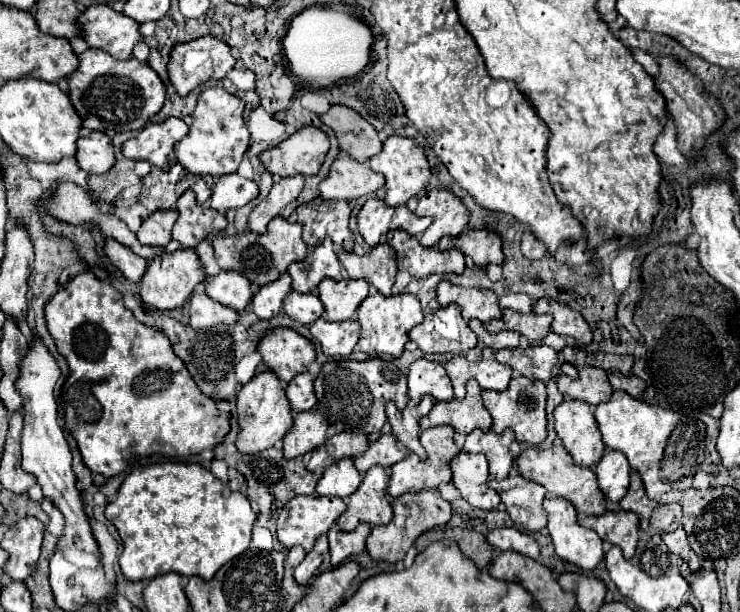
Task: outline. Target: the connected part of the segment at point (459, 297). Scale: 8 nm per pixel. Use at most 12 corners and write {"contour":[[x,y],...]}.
{"contour":[[438,283],[438,303],[456,303],[464,319],[502,317],[494,291]]}

